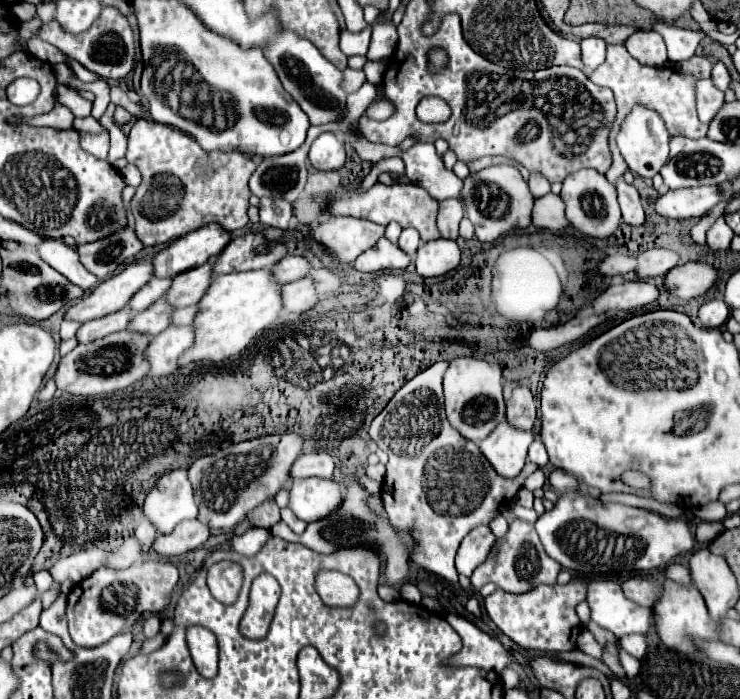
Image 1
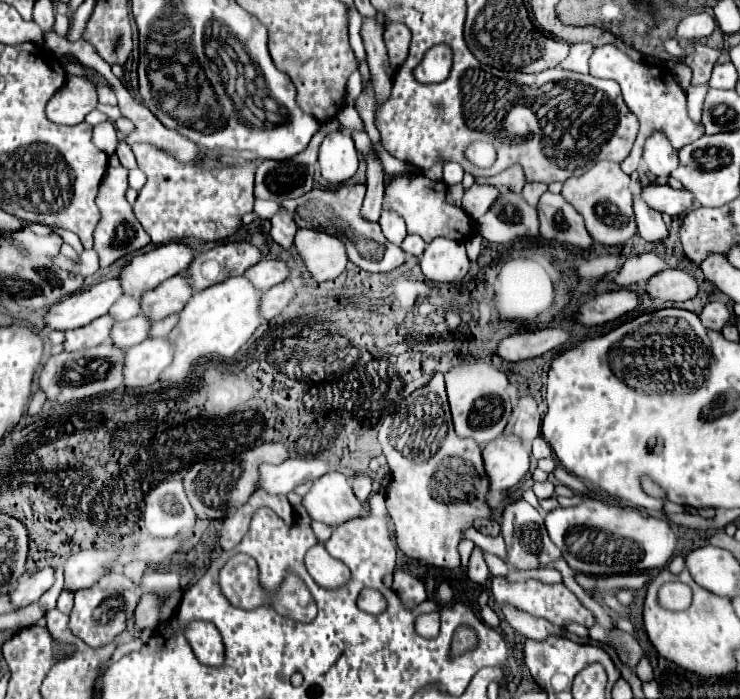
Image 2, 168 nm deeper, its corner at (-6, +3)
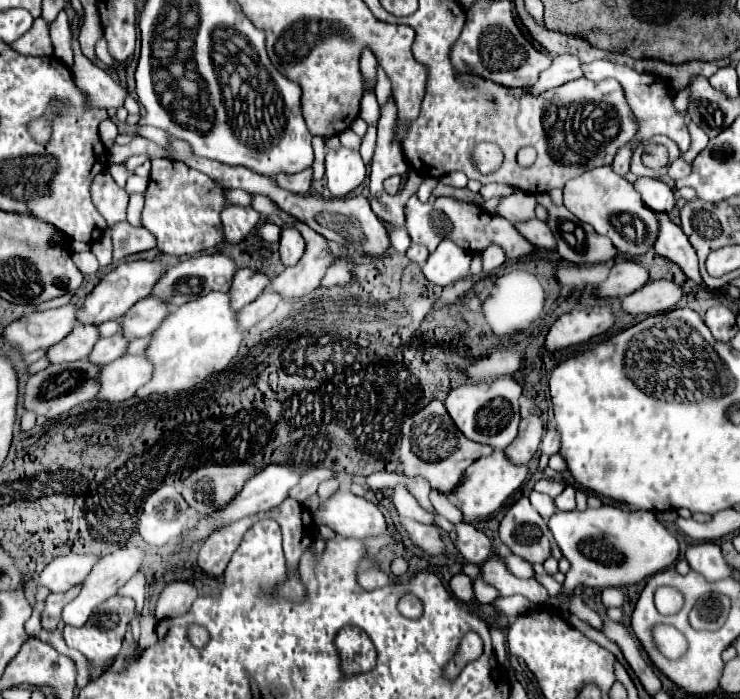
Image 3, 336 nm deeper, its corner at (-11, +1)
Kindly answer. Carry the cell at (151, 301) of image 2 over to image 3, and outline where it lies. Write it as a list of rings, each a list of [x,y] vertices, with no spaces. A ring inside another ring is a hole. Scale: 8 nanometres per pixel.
[[[147,296],[137,304],[133,304],[129,312],[121,318],[121,332],[129,342],[135,338],[149,336],[151,332],[155,332],[155,328],[159,328],[159,324],[167,314],[169,314],[169,308],[165,302],[161,302],[159,298]]]

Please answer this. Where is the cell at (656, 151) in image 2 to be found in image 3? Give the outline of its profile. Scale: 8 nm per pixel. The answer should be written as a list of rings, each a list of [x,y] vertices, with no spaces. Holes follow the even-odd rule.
[[[679,158],[677,162],[671,162],[671,164],[669,164],[669,176],[671,176],[673,180],[685,178],[685,176],[689,176],[689,174],[691,174],[691,166],[689,166],[683,158]]]

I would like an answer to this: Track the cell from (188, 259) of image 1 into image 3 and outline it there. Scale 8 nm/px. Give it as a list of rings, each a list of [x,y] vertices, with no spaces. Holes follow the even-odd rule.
[[[147,260],[123,262],[113,272],[105,274],[101,278],[101,282],[93,288],[93,292],[87,294],[85,302],[79,308],[79,322],[81,324],[95,324],[95,326],[99,326],[99,324],[103,324],[107,320],[121,318],[135,302],[139,302],[145,296],[149,296],[151,288],[155,286],[155,282],[159,280],[161,274],[163,274],[163,268],[157,262],[147,262]]]

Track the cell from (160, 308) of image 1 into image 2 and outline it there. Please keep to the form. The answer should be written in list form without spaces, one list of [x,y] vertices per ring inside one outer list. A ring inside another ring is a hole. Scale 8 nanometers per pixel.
[[[138,314],[138,316],[130,318],[130,320],[118,322],[118,324],[112,328],[110,340],[112,340],[116,346],[120,346],[122,350],[128,350],[128,348],[140,344],[142,340],[146,340],[150,328],[152,328],[150,318],[146,318],[144,314]]]

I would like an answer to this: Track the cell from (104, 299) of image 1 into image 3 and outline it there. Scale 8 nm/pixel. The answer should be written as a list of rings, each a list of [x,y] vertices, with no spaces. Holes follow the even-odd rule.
[[[67,304],[55,310],[25,314],[3,328],[3,340],[21,354],[47,350],[49,346],[63,340],[79,324],[77,308],[79,306],[75,304]]]

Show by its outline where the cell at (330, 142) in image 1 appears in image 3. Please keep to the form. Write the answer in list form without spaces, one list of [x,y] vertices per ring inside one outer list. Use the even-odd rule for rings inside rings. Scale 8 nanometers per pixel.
[[[345,146],[339,150],[327,152],[325,168],[327,168],[325,172],[327,188],[335,198],[343,198],[349,192],[353,192],[365,180],[365,174],[367,174],[361,154]]]

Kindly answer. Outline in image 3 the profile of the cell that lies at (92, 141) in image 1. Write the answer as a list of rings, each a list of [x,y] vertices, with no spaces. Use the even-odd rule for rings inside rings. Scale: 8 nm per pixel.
[[[103,120],[99,124],[99,136],[103,142],[109,142],[109,140],[115,140],[117,138],[117,126],[111,122],[111,120]]]

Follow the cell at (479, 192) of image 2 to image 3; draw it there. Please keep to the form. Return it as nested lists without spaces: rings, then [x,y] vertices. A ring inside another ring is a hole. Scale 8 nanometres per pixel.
[[[515,190],[511,196],[501,200],[501,204],[497,208],[497,214],[505,216],[509,222],[517,224],[517,222],[535,218],[535,206],[537,206],[537,200],[535,200],[533,194]]]

